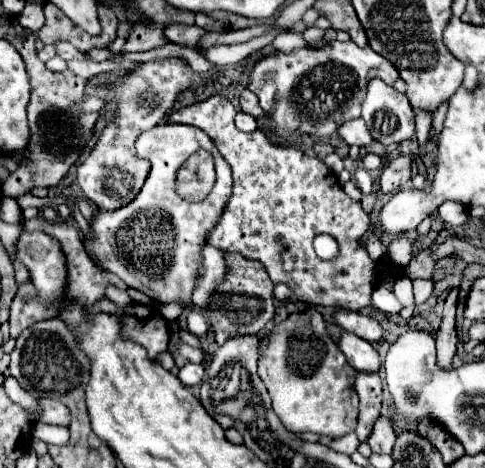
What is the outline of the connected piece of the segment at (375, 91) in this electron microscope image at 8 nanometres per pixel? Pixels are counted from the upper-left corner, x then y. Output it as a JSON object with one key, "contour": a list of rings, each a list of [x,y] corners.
{"contour":[[[382,80],[368,82],[368,94],[362,102],[362,120],[372,138],[382,146],[400,144],[414,136],[414,114],[406,94]]]}

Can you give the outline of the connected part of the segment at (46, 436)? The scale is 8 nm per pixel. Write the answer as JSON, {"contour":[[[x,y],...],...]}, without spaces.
{"contour":[[[46,422],[34,424],[34,436],[44,440],[46,444],[59,446],[65,445],[68,438],[70,438],[66,426],[52,426],[52,424],[46,424]]]}

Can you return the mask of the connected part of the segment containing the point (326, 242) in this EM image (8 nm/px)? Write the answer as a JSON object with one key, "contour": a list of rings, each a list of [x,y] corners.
{"contour":[[[318,234],[314,238],[314,250],[316,250],[318,258],[322,258],[322,260],[332,260],[338,256],[338,244],[328,234]]]}

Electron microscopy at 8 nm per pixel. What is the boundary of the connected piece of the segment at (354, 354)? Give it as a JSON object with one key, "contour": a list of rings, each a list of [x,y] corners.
{"contour":[[[342,332],[342,338],[340,338],[338,346],[344,352],[348,364],[356,372],[368,372],[370,374],[370,372],[380,370],[380,356],[378,356],[378,352],[374,350],[374,346],[370,342],[364,342],[356,334]]]}

